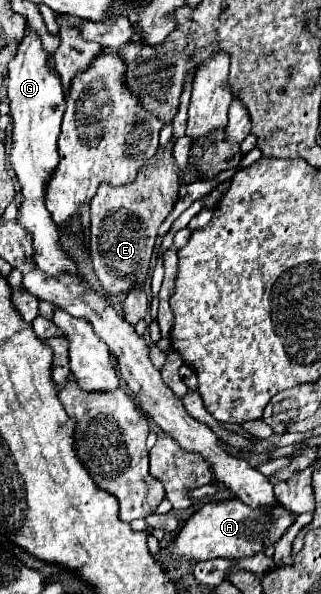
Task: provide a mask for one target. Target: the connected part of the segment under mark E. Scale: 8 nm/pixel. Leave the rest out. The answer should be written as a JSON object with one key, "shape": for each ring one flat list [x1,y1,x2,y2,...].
{"shape":[[172,146,158,150,140,168,134,182,126,186,100,186,90,202,90,258,94,272,108,294,144,286,150,278,150,260,154,256,160,224,172,212,178,200,178,172,172,164]]}

